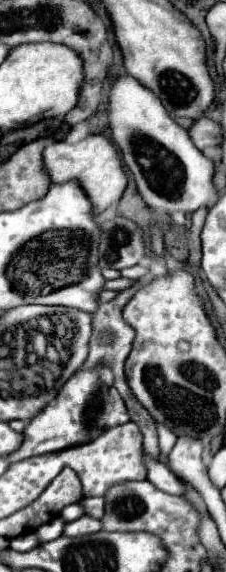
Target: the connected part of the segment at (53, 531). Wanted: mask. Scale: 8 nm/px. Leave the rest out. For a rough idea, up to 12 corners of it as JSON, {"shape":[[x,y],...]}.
{"shape":[[53,522],[35,530],[39,542],[59,538],[65,522]]}

